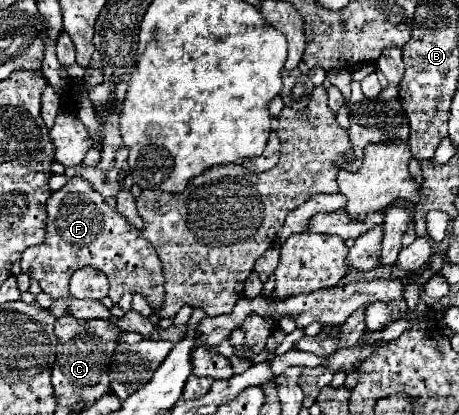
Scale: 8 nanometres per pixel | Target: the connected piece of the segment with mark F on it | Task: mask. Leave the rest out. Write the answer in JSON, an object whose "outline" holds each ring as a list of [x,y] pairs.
{"outline":[[[70,177],[62,189],[50,195],[46,209],[46,239],[40,245],[28,247],[20,261],[22,271],[36,279],[44,293],[52,299],[68,295],[68,281],[72,273],[84,265],[92,265],[108,277],[108,297],[114,303],[118,303],[122,293],[142,293],[152,309],[162,305],[164,273],[154,247],[116,209],[112,209],[86,179]]]}

